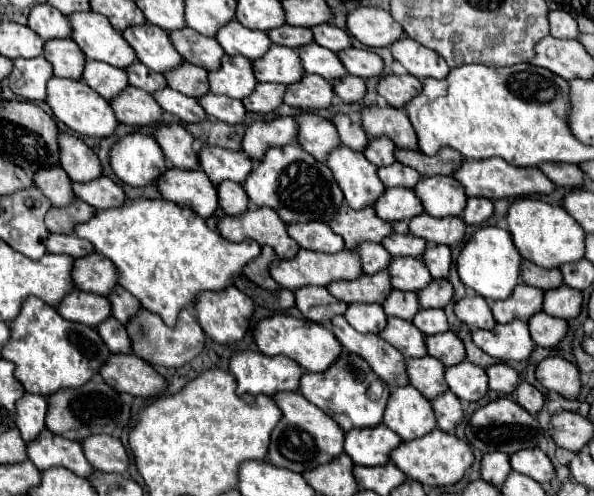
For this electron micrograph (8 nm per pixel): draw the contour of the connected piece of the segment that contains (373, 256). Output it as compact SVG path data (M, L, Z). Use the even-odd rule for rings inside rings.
M360 243L354 253L360 257L362 261L362 271L368 275L378 273L380 269L386 269L386 265L390 263L390 253L386 253L386 249L382 249L380 243Z

